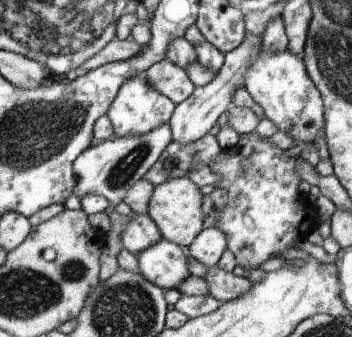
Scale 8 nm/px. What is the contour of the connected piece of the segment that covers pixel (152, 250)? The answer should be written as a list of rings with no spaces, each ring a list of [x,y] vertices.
[[[164,238],[137,253],[137,263],[140,273],[163,290],[177,290],[190,277],[189,263],[183,249]]]

